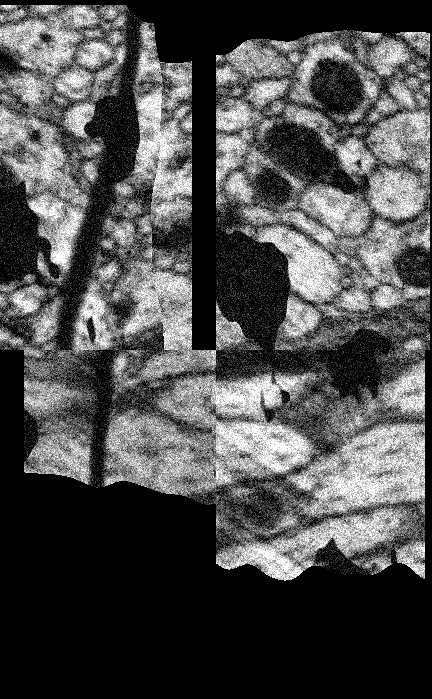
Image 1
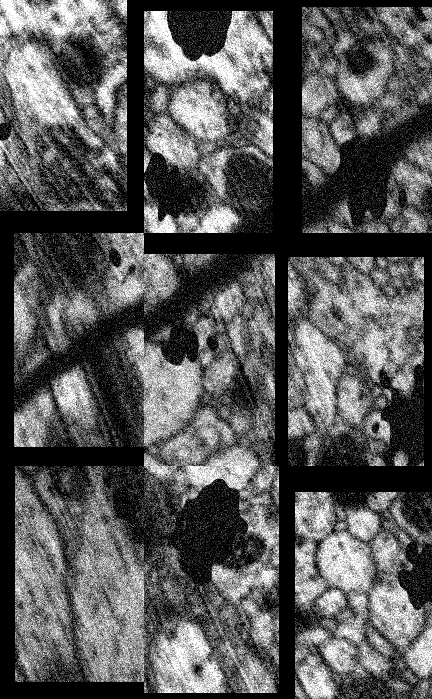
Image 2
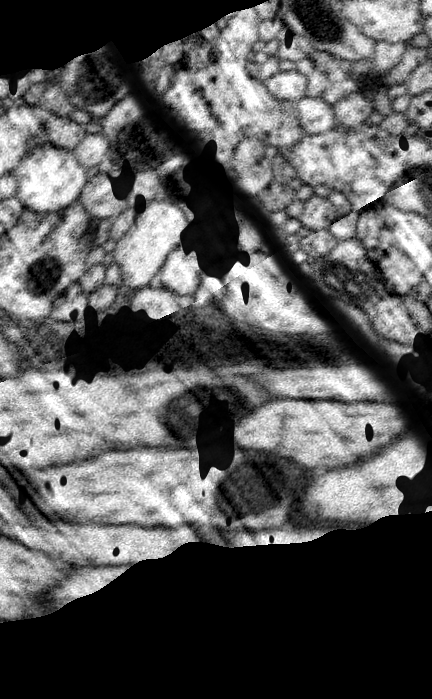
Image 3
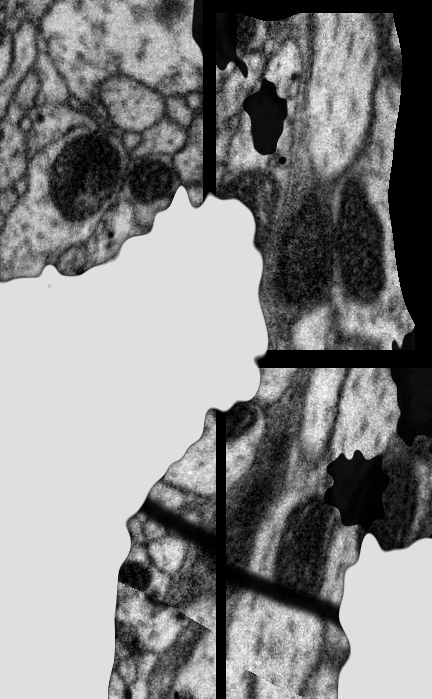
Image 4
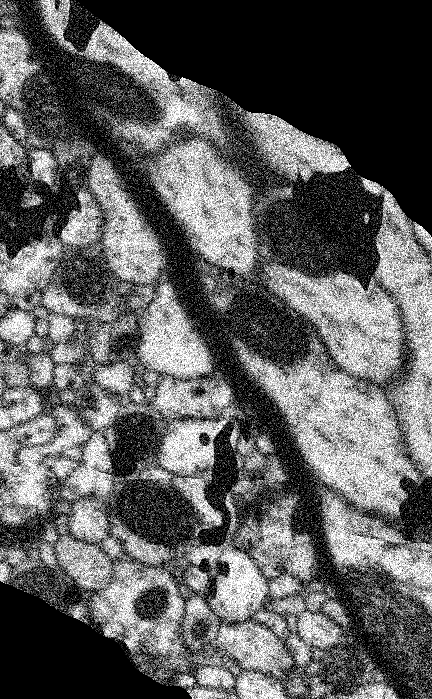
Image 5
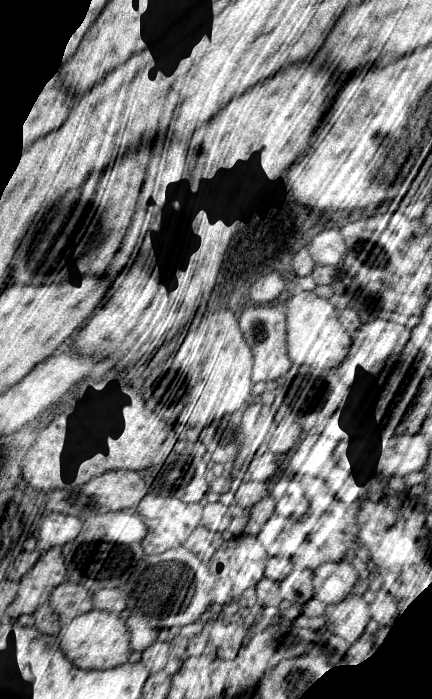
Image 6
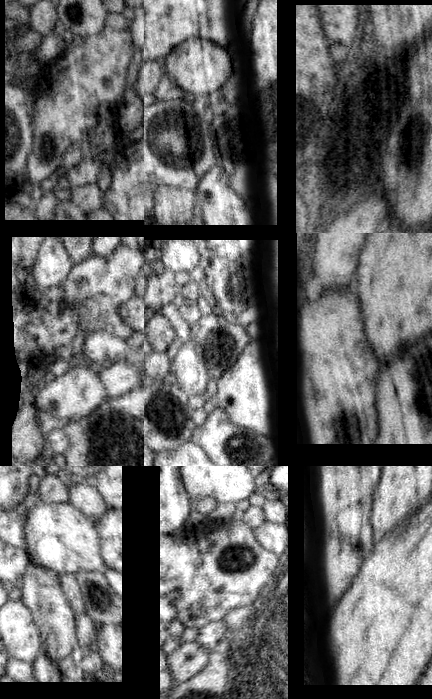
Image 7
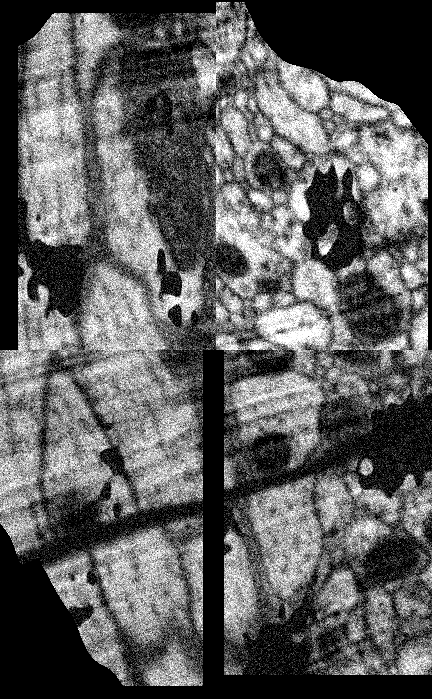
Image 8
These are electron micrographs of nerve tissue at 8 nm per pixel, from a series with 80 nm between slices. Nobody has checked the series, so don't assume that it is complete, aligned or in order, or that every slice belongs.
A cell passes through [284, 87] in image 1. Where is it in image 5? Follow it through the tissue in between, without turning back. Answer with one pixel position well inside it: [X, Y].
[89, 518]

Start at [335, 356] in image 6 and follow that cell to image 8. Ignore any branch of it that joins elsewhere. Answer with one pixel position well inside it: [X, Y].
[300, 329]

